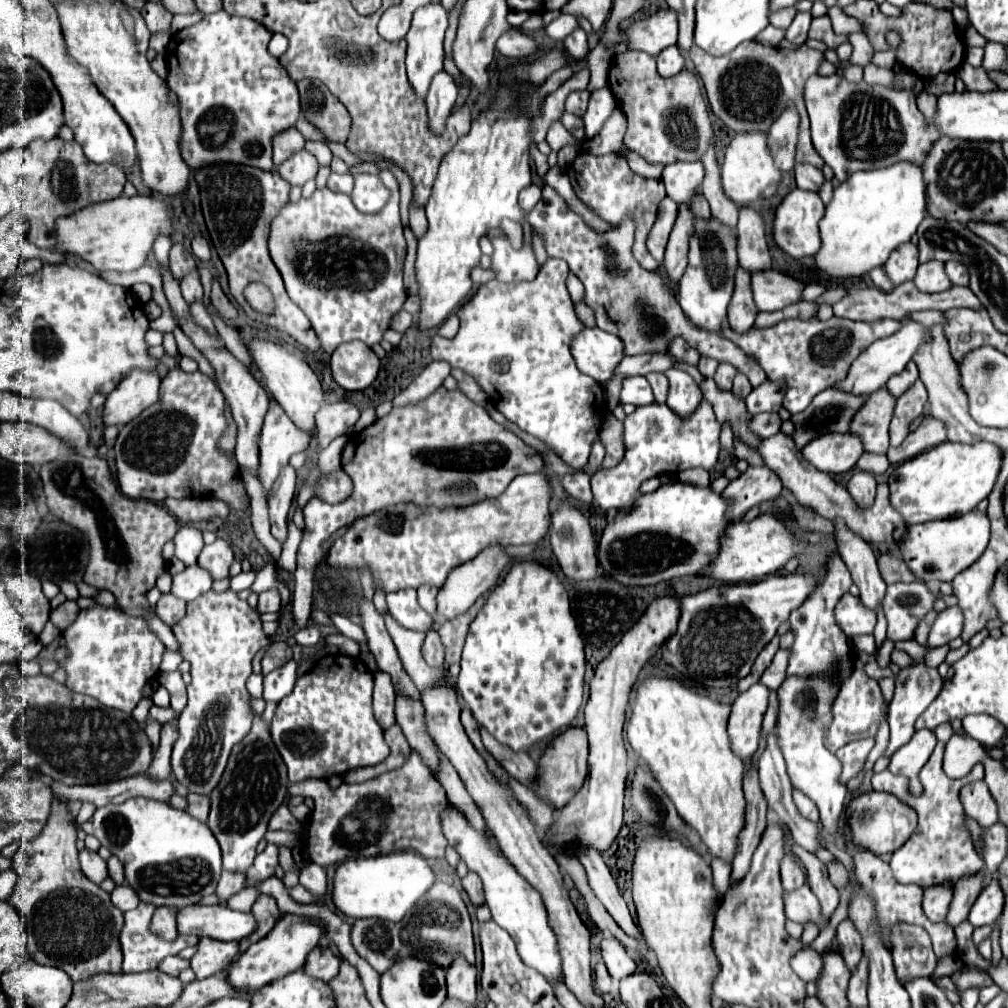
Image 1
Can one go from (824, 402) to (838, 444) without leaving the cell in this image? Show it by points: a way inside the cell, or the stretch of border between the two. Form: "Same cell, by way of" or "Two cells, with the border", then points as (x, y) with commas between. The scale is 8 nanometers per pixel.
Two cells, with the border (801, 450), (807, 446), (807, 443), (819, 438), (819, 435), (832, 433), (847, 434), (850, 430)

